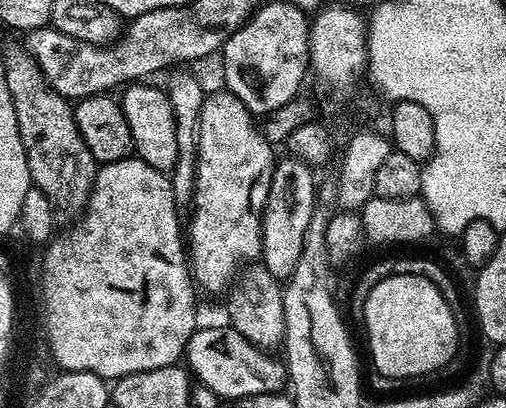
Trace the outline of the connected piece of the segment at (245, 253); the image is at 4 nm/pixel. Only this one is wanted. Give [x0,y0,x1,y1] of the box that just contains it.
[186,89,274,294]

